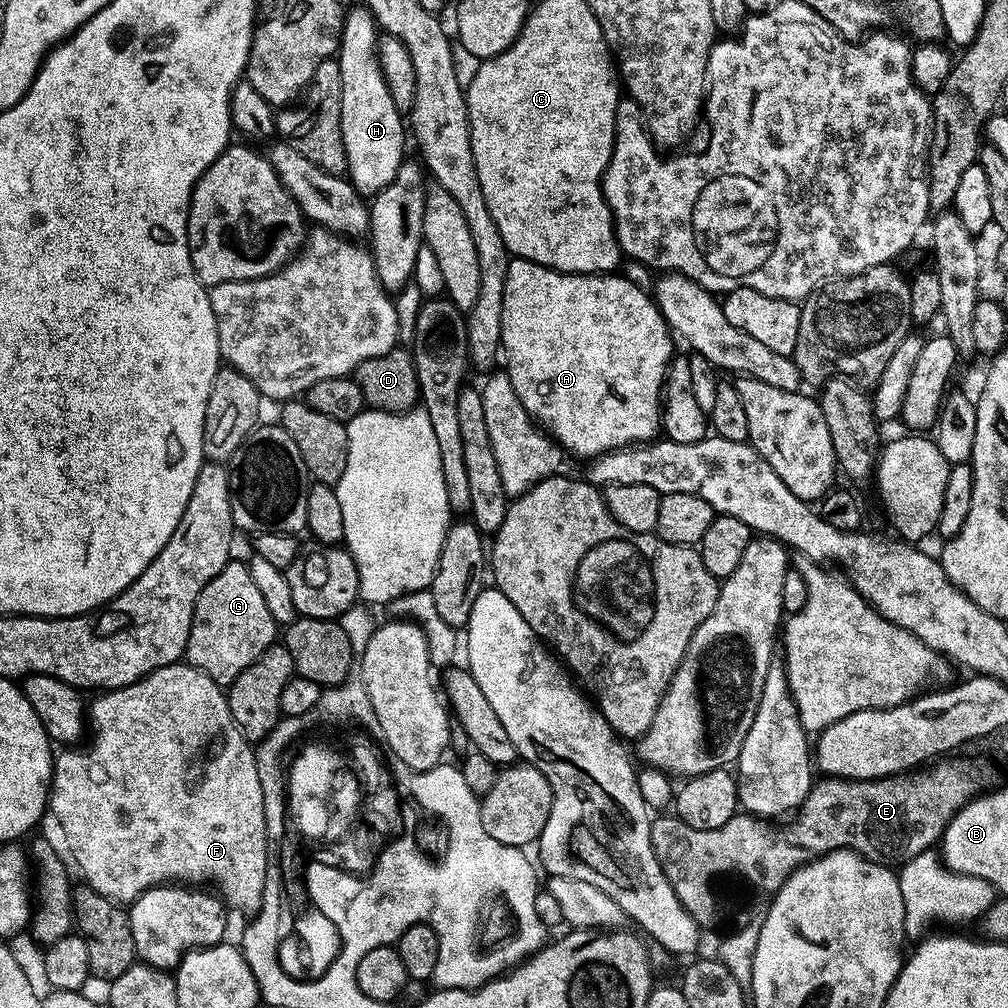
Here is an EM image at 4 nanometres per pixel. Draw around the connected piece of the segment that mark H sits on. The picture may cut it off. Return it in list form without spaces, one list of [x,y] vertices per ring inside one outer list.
[[[363,6],[357,8],[348,8],[344,18],[344,33],[340,35],[340,47],[338,49],[338,59],[340,61],[340,129],[342,130],[342,142],[346,150],[346,169],[347,179],[352,181],[352,185],[356,187],[356,191],[365,198],[374,198],[382,190],[386,190],[386,186],[390,186],[394,182],[394,178],[398,174],[398,170],[404,165],[406,153],[404,153],[404,132],[406,136],[406,120],[402,113],[394,106],[394,98],[392,90],[388,87],[388,78],[384,74],[381,57],[378,55],[378,36],[376,40],[376,32],[378,33],[378,25],[372,18],[372,11]]]

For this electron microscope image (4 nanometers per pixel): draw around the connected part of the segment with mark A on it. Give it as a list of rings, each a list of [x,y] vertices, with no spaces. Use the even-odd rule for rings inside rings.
[[[512,258],[506,270],[506,290],[502,300],[502,345],[503,359],[508,359],[506,371],[522,406],[533,420],[539,422],[554,437],[557,444],[576,456],[595,458],[605,452],[625,448],[628,445],[647,444],[655,441],[662,432],[662,397],[668,378],[668,370],[674,359],[672,340],[674,332],[669,327],[659,305],[632,280],[621,274],[585,274],[583,272],[558,272],[555,267],[536,264],[533,260]]]

